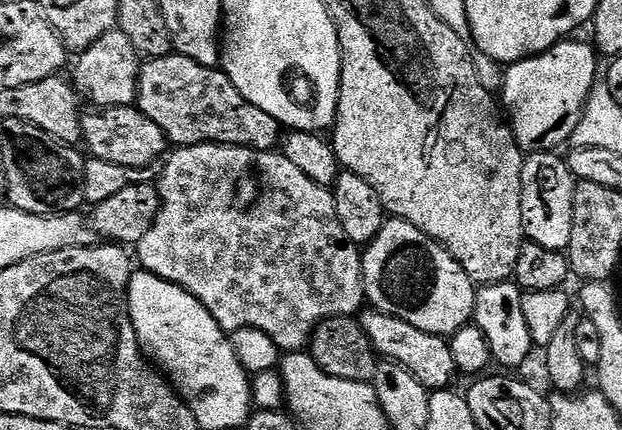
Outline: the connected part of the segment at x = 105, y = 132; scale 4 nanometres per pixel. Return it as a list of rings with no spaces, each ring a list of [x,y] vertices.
[[[137,105],[87,109],[82,116],[82,142],[93,157],[108,160],[108,164],[120,164],[130,172],[141,172],[146,166],[155,165],[168,147],[166,133],[148,120]]]

